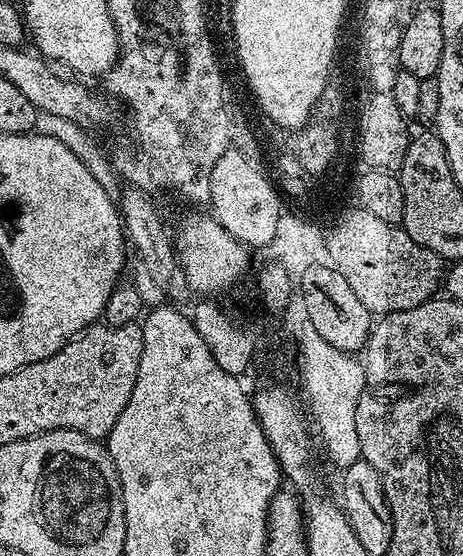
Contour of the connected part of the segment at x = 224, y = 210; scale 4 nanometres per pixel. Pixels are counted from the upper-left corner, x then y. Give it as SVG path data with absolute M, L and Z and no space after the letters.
M229 148L218 164L214 164L208 177L210 210L222 226L245 246L267 248L277 241L276 230L282 226L279 222L279 196L271 177L267 173L257 174L251 162L252 158L243 149Z

